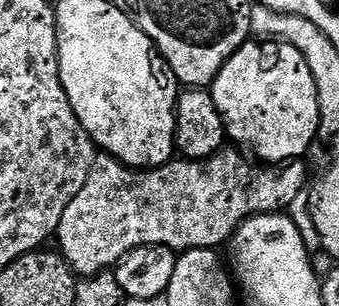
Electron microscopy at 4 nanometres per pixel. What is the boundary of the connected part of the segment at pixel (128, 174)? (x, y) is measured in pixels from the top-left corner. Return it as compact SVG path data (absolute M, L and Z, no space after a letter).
M224 148L211 157L206 157L204 161L172 159L157 169L142 171L132 169L110 155L96 156L89 179L85 179L85 187L81 187L73 203L65 207L65 215L61 215L59 224L57 249L71 266L71 272L80 278L95 277L118 265L125 255L146 245L168 245L176 251L218 250L219 245L226 246L236 231L251 217L283 213L290 210L293 199L304 196L306 160L296 159L279 164L256 163L250 156L230 148Z

